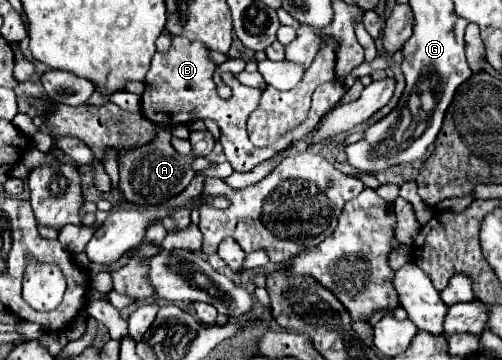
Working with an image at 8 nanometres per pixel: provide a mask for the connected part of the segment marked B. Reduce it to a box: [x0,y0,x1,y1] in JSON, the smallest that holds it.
[141,35,345,171]

